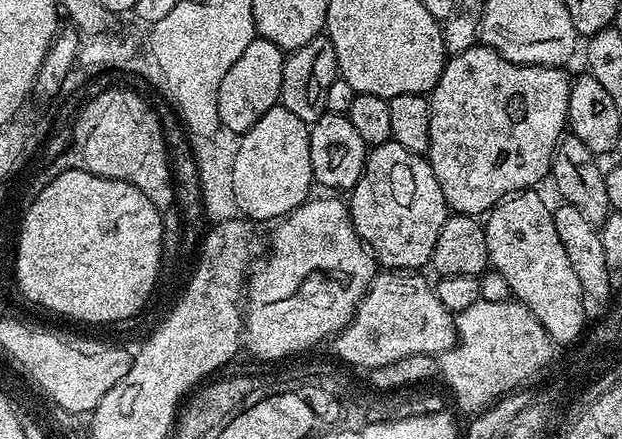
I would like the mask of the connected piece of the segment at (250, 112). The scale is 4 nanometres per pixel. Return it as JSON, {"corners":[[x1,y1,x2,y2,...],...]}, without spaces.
{"corners":[[256,36,240,52,240,60,224,72,224,80,220,80,218,89,218,115,225,129,230,129,235,136,241,136,251,130,273,106,279,105,282,96,282,64,284,51,267,38]]}

